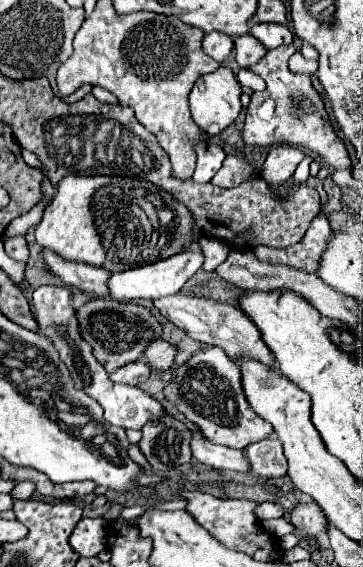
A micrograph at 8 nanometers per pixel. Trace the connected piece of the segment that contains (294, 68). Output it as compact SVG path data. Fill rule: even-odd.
M295 52L291 58L289 58L289 68L291 72L295 74L313 74L315 68L317 68L317 60L305 60L301 56L301 52Z

